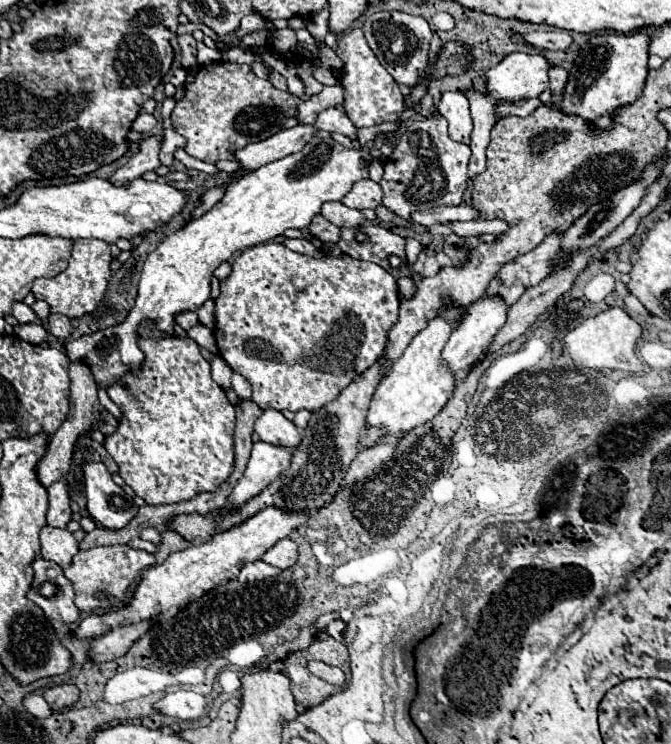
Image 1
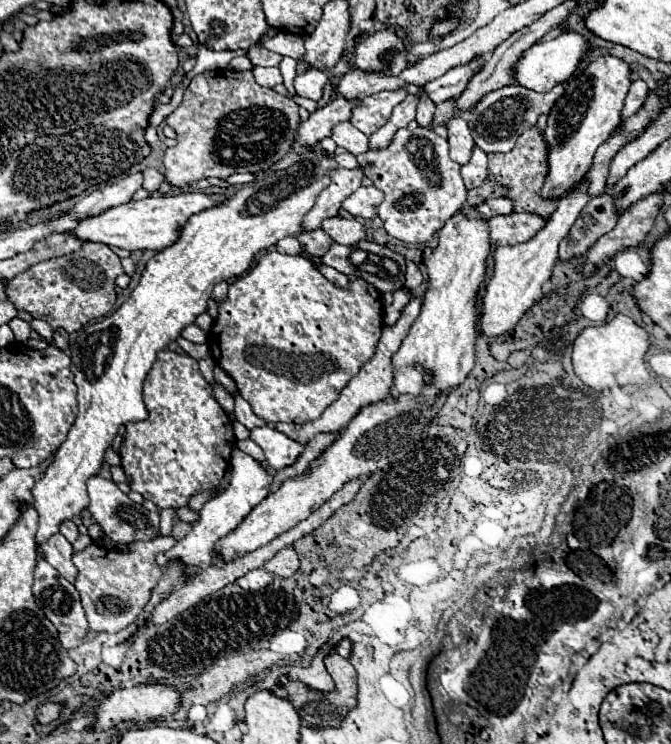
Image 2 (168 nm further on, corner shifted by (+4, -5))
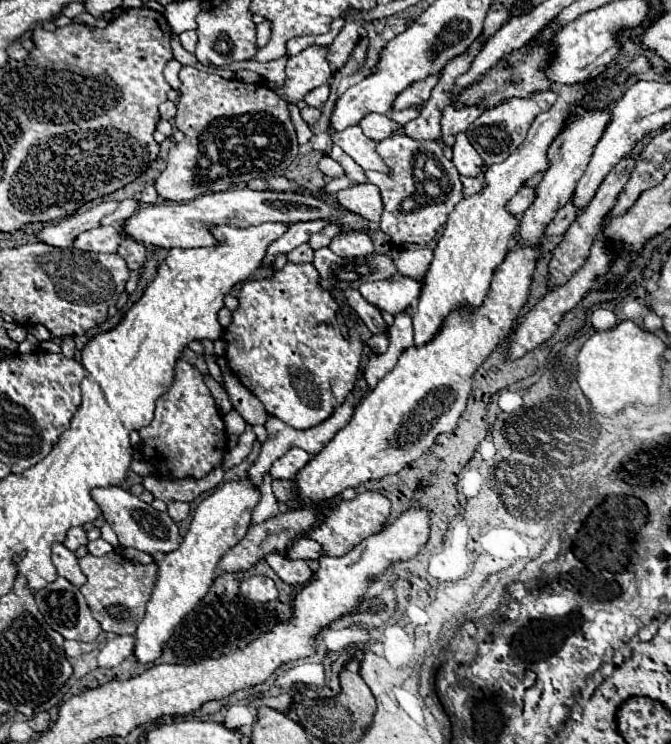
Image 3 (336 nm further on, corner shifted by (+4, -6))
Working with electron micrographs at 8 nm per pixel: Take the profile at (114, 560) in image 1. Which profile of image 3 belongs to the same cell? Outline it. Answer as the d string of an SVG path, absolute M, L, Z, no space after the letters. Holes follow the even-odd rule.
M107 553L103 557L85 555L83 559L79 559L79 567L87 577L81 593L87 599L87 605L93 617L99 621L101 629L117 635L135 633L137 625L145 615L145 605L149 603L157 581L157 561L151 561L147 565L135 565L119 553Z

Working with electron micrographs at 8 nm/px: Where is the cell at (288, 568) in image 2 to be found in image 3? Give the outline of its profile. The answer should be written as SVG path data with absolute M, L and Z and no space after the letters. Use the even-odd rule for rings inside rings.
M271 553L265 557L267 565L289 585L303 585L313 577L313 569L307 561L301 559L289 559L281 553Z

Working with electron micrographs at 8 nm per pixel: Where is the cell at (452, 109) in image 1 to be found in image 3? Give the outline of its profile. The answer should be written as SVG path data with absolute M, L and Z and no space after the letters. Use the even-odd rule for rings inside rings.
M459 133L457 139L455 139L455 145L453 145L453 163L457 167L457 171L461 175L469 175L469 177L475 177L481 173L481 157L479 153L473 149L473 145L469 143L467 135L465 133Z

